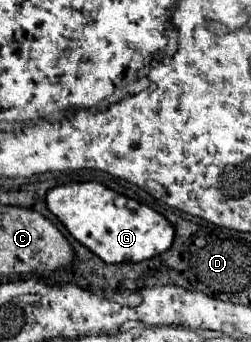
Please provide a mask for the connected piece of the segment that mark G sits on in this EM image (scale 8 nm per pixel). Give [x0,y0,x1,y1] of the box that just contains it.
[46,181,174,263]

